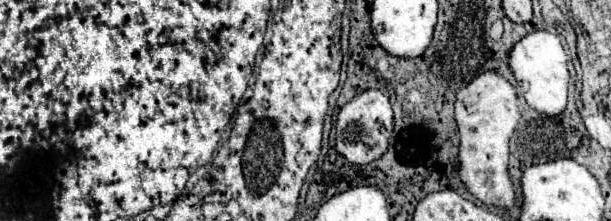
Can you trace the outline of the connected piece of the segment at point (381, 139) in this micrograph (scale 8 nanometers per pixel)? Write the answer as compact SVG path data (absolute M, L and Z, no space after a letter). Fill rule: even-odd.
M365 90L363 94L355 96L341 108L335 130L337 130L335 148L351 164L369 164L381 158L387 152L387 144L393 132L393 110L389 98L383 96L379 90Z

